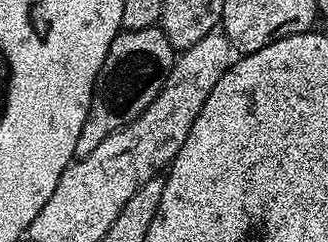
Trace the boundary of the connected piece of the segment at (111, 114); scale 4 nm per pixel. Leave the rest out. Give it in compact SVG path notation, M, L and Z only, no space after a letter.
M159 26L146 30L121 30L117 34L114 42L110 42L106 62L102 62L102 70L96 76L92 105L86 114L86 122L82 122L82 134L78 134L78 142L74 146L75 159L86 158L86 154L93 152L101 142L106 142L110 134L144 113L146 106L150 106L160 93L160 85L172 68L173 59L174 45Z

